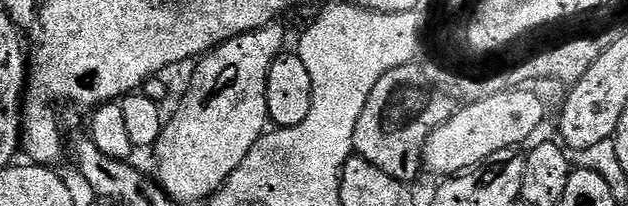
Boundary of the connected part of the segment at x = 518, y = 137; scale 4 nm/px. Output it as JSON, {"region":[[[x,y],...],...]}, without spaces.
{"region":[[[518,88],[497,92],[497,96],[489,96],[489,100],[460,105],[454,116],[445,120],[445,124],[441,124],[429,136],[423,149],[424,167],[438,176],[470,172],[489,160],[493,152],[522,147],[522,142],[530,143],[546,114],[546,104],[533,91]]]}

